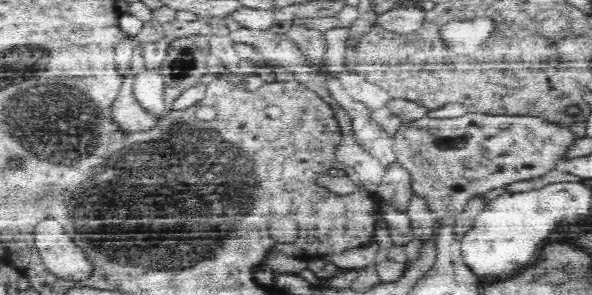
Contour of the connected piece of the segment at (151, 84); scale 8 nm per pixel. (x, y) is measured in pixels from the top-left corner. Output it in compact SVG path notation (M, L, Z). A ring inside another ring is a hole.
M145 70L133 76L133 98L155 122L165 118L169 112L163 102L164 88L163 78L158 70Z

